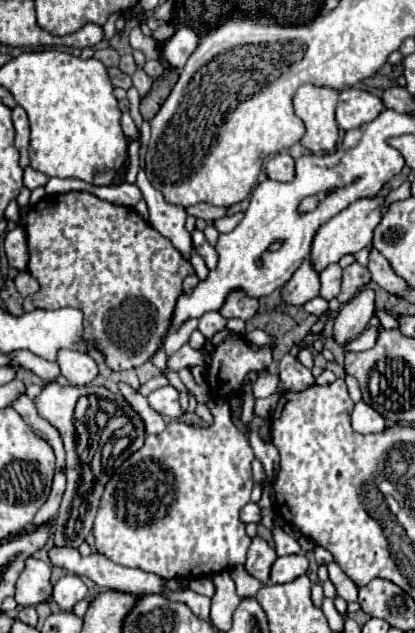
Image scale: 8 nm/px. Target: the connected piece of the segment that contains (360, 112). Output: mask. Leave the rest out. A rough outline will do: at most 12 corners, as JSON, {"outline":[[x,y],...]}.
{"outline":[[367,90],[339,92],[337,124],[351,130],[377,118],[383,100]]}

